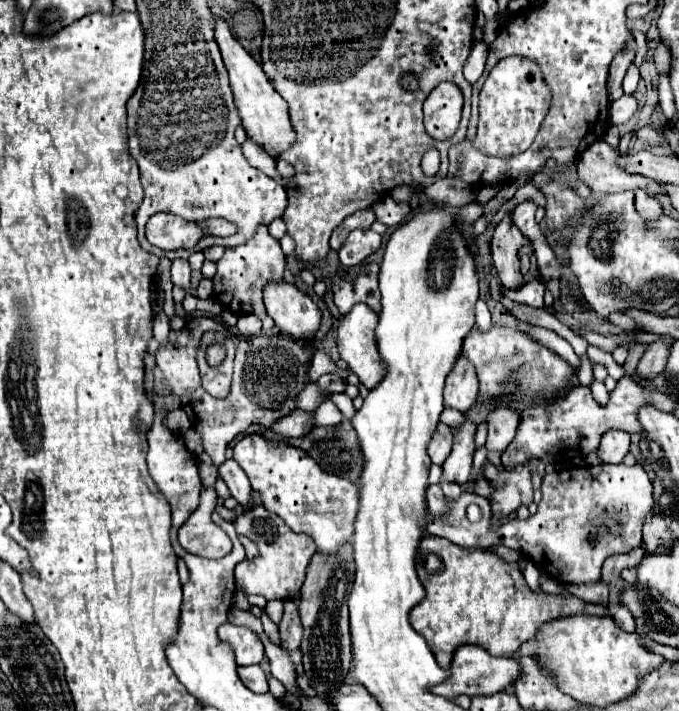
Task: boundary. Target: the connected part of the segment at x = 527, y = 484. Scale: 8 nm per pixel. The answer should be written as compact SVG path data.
M485 461L483 475L493 487L489 503L495 519L505 519L511 513L515 513L521 505L529 505L533 501L531 471L527 467L519 465L507 471L501 465L493 465L491 461Z

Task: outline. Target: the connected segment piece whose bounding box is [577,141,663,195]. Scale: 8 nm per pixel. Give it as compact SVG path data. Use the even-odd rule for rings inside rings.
M595 141L591 149L583 151L581 159L577 161L579 179L585 181L593 193L619 193L619 191L635 191L635 189L649 189L649 193L663 193L663 187L653 179L623 173L615 165L615 149L605 141Z

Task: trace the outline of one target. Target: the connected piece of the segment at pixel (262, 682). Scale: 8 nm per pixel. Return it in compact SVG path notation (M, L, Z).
M249 665L249 667L239 667L237 669L241 681L255 693L265 693L269 691L267 687L267 675L263 673L263 669L259 665Z

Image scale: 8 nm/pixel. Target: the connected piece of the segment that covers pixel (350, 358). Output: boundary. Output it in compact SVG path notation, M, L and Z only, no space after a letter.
M359 303L351 309L351 313L347 317L341 319L341 325L337 327L337 347L339 347L341 359L347 361L347 365L353 369L353 373L357 373L359 381L367 389L373 389L385 375L385 365L383 365L383 359L379 357L379 349L377 349L377 341L375 341L377 319L379 317L373 309Z

